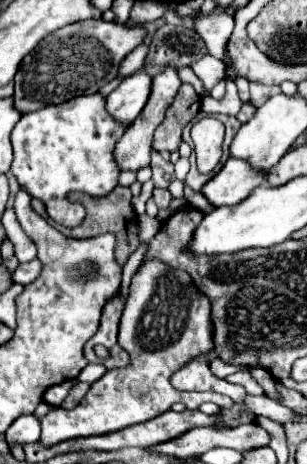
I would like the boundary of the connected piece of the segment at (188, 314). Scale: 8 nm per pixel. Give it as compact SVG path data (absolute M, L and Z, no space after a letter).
M148 258L142 262L142 266L134 272L132 282L130 282L130 296L122 312L120 320L120 332L118 332L118 344L124 346L124 350L130 356L130 364L125 368L114 368L108 370L98 382L92 384L88 394L82 398L82 402L74 410L64 410L64 408L52 408L44 418L42 418L42 436L40 442L44 446L54 446L62 440L70 438L82 438L82 436L96 436L96 434L110 434L116 430L122 430L130 424L140 424L148 422L164 412L170 410L174 402L182 402L186 408L198 408L204 402L212 402L220 408L231 408L233 400L226 395L215 392L185 392L176 390L170 384L170 376L190 362L190 358L198 354L210 352L212 346L212 336L210 336L210 300L206 294L202 294L190 274L186 270L174 270L168 268L164 262L156 258Z

